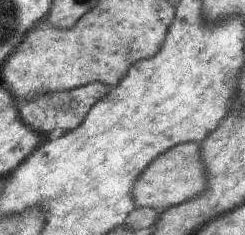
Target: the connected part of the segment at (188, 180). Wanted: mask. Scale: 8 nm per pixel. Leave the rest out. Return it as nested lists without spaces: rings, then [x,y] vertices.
[[[197,142],[181,143],[151,162],[147,171],[134,187],[136,203],[151,209],[169,209],[198,198],[209,187],[206,164],[202,161],[202,149]]]

